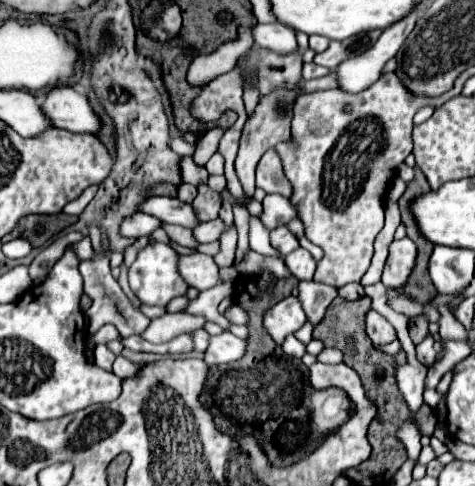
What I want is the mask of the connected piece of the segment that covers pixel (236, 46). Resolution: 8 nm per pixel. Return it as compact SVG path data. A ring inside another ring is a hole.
M240 26L236 38L226 40L212 54L202 54L202 56L194 58L194 62L190 64L186 80L192 86L194 84L202 86L202 84L214 80L216 76L220 76L224 72L230 72L238 64L238 56L244 56L252 46L254 46L252 28L250 26Z

